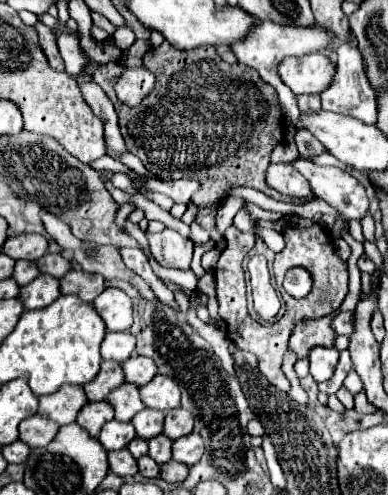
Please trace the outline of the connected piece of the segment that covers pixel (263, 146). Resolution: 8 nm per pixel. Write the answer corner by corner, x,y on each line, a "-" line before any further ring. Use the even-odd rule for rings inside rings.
162,43
156,49
150,49
144,55
146,67
156,75
156,87
138,107
128,107
116,99
112,93
112,71
122,71
120,63
106,63
98,67
94,75
96,83
106,91
118,113
120,133
124,137
126,149
136,155
144,167
156,175
160,181
176,179
196,179
200,181
198,193
192,195
192,203
198,207
212,207
222,203
234,185
252,187
262,191
268,197
274,197
276,191
264,183
266,167
270,165
270,153
276,147
276,129
278,141
284,139
282,117
278,113
278,95
272,85
260,79
260,75
246,65
228,65
220,59
214,47
196,47
188,51
174,49
170,43

